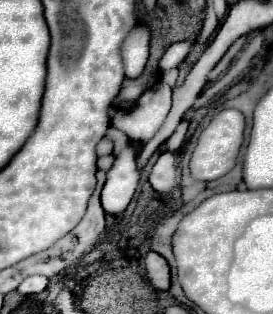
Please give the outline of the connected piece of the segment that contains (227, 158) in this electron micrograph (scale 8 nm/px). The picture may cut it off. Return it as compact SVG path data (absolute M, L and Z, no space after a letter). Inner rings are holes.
M220 110L212 120L210 124L202 130L202 134L198 136L198 142L196 142L196 148L192 152L192 158L190 158L190 174L194 180L202 180L202 182L210 182L210 180L216 180L220 176L224 176L226 172L230 172L236 164L236 156L238 156L238 150L244 142L244 116L242 112L238 110Z

